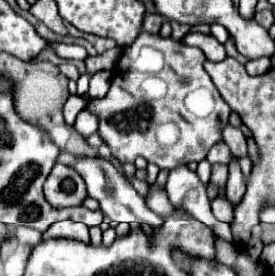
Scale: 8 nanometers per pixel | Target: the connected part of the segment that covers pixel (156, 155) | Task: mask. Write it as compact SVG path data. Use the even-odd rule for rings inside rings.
M145 31L139 33L133 45L123 49L114 67L109 93L101 99L89 99L85 107L97 113L99 135L111 147L117 161L135 163L137 157L145 157L161 169L175 169L177 165L205 159L209 149L221 141L219 125L225 125L223 119L229 117L231 109L219 97L219 91L207 75L203 67L205 61L201 49ZM183 115L189 115L189 119ZM167 121L175 121L181 135L175 145L161 147L155 139L155 127Z

